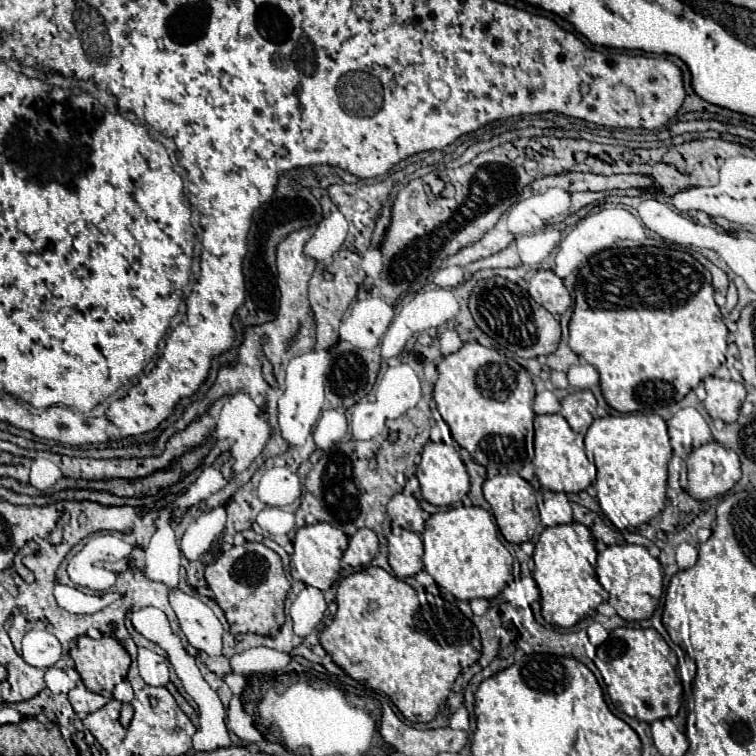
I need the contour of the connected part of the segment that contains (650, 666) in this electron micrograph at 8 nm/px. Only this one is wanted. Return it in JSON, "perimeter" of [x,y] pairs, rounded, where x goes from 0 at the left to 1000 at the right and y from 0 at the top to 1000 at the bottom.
{"perimeter":[[[864,829],[811,832],[806,837],[806,845],[790,856],[787,874],[800,898],[803,917],[819,940],[853,956],[896,946],[903,917],[901,898],[896,893],[896,866]]]}

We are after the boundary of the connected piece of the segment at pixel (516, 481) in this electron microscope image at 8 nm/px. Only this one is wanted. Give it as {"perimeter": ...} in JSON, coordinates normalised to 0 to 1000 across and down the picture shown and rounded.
{"perimeter":[[[679,626],[679,628],[655,628],[652,634],[644,634],[639,639],[639,655],[642,655],[644,665],[652,673],[660,702],[665,705],[665,710],[673,718],[692,718],[692,716],[705,713],[716,687],[713,687],[713,673],[710,673],[705,644],[694,634],[689,634],[684,626]]]}

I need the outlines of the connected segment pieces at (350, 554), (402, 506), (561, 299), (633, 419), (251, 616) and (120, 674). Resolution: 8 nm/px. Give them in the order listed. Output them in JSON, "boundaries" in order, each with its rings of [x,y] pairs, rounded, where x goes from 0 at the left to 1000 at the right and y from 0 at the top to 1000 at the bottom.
{"boundaries":[[[[475,700],[462,713],[462,724],[454,734],[454,742],[464,750],[485,750],[491,739],[499,734],[499,726],[501,726],[499,708],[491,700]]],[[[533,652],[520,655],[512,668],[512,679],[525,694],[530,694],[538,702],[549,702],[549,705],[560,702],[562,694],[560,673],[546,655],[533,655]]],[[[713,356],[700,372],[700,390],[731,417],[745,417],[755,403],[755,390],[731,358]]],[[[832,546],[832,549],[806,549],[806,552],[787,554],[782,560],[779,570],[774,573],[774,599],[776,599],[776,607],[790,618],[787,644],[779,643],[775,649],[783,657],[790,655],[795,676],[816,700],[845,697],[848,692],[861,689],[880,673],[882,612],[890,604],[890,594],[885,589],[885,578],[882,578],[882,562],[872,549]]],[[[324,716],[319,724],[306,724],[303,729],[292,731],[287,742],[274,747],[271,769],[284,784],[284,795],[295,806],[308,840],[356,840],[356,835],[372,832],[372,827],[377,824],[374,795],[385,774],[374,758],[372,737],[348,718]]],[[[110,840],[102,845],[102,856],[94,861],[94,872],[118,914],[147,917],[165,898],[173,872],[155,845],[120,845]]]]}

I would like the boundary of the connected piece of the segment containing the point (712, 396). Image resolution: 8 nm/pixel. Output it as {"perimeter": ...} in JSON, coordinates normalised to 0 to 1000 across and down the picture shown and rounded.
{"perimeter":[[[962,450],[959,478],[943,496],[933,499],[929,504],[933,519],[927,519],[927,507],[911,517],[919,520],[925,528],[930,528],[935,520],[935,528],[930,530],[935,546],[943,554],[954,554],[959,560],[970,560],[978,552],[980,533],[985,530],[988,522],[980,493],[972,487],[976,471],[976,459],[964,455]]]}

